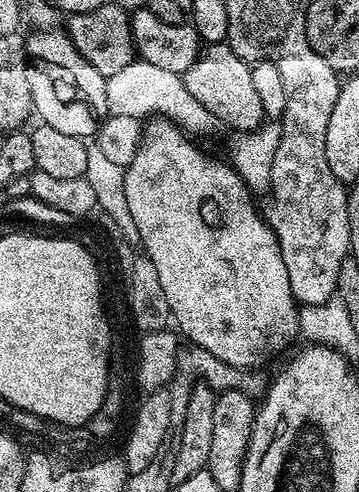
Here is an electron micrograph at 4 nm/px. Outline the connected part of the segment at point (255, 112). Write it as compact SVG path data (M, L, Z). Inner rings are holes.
M225 41L208 43L200 50L199 59L183 75L185 89L209 109L209 113L220 124L232 127L235 133L258 131L263 119L263 99L251 80L252 64L245 62Z

